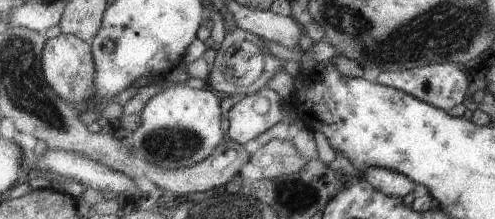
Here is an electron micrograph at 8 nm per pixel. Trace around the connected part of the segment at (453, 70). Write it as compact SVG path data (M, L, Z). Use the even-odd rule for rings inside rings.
M431 64L427 66L421 66L421 68L413 68L411 70L387 70L380 71L376 81L379 84L391 86L391 88L399 88L403 92L411 94L423 100L429 102L431 106L436 106L439 109L445 111L455 108L457 104L461 104L465 98L467 98L467 92L469 88L469 76L465 76L465 72L459 68L456 64Z

